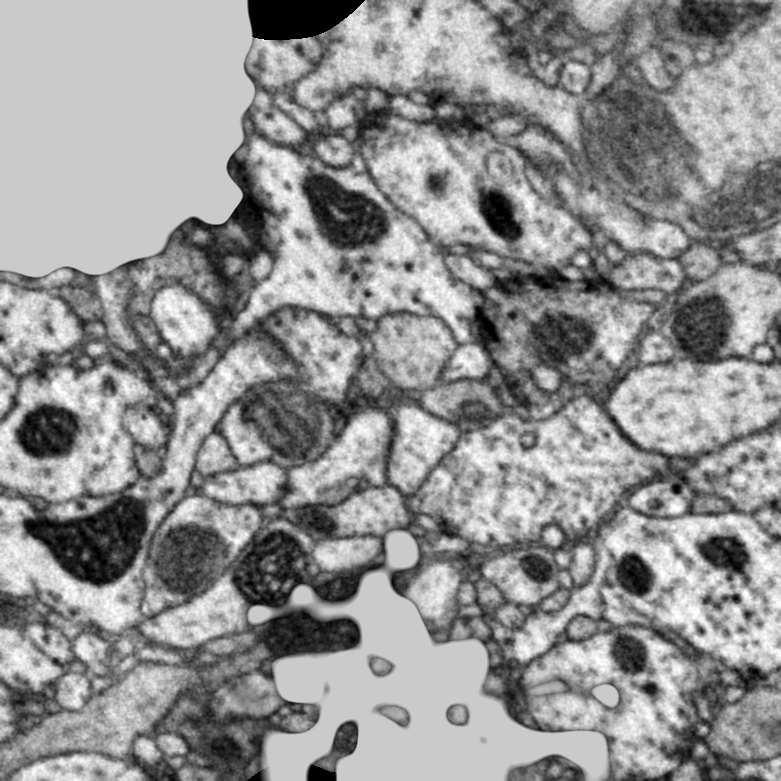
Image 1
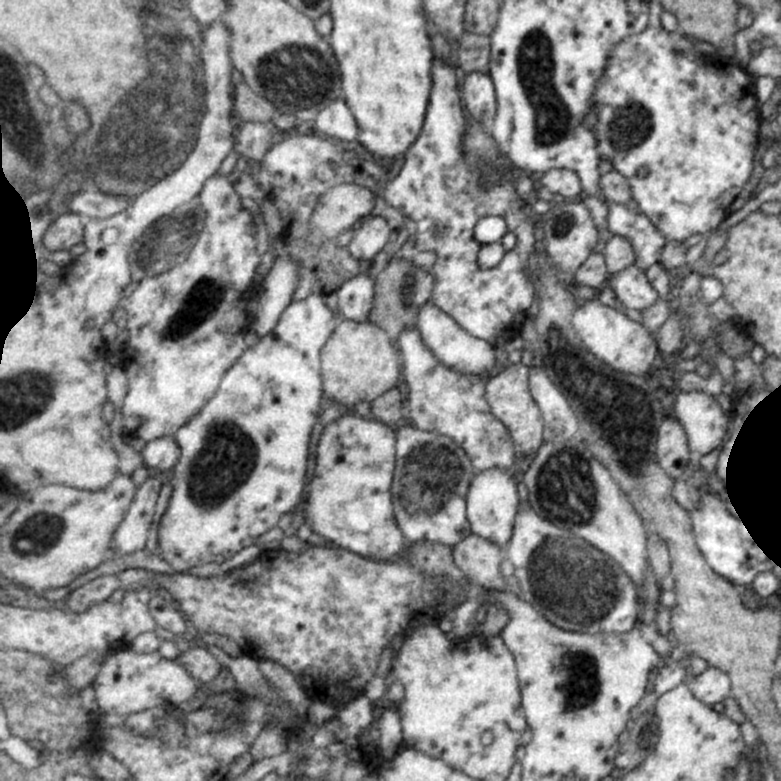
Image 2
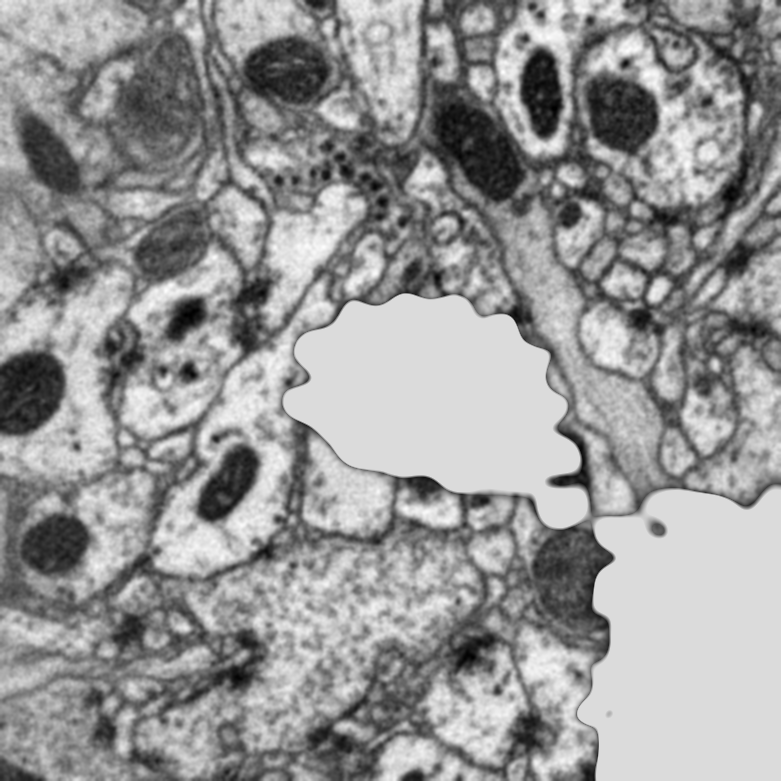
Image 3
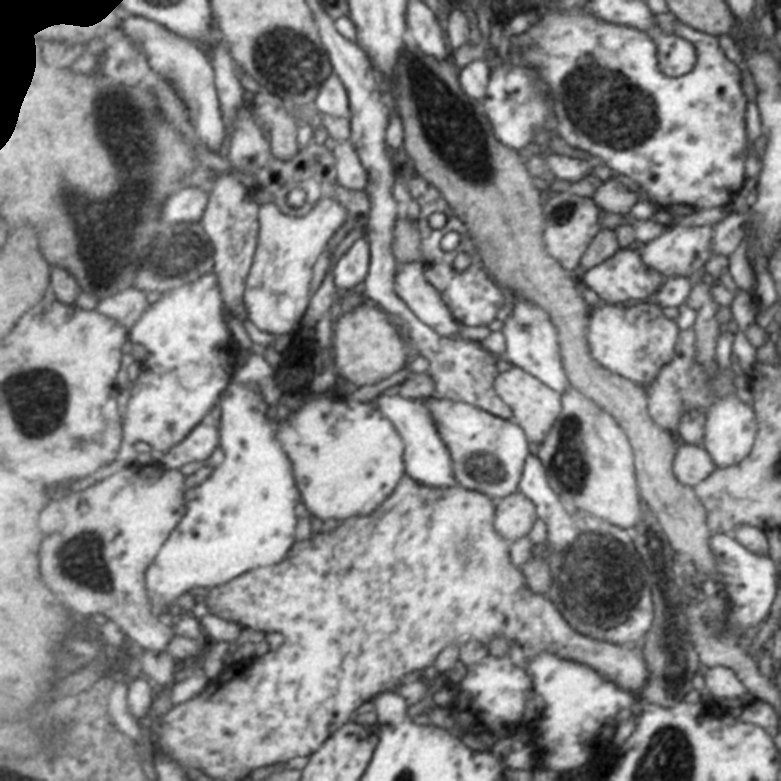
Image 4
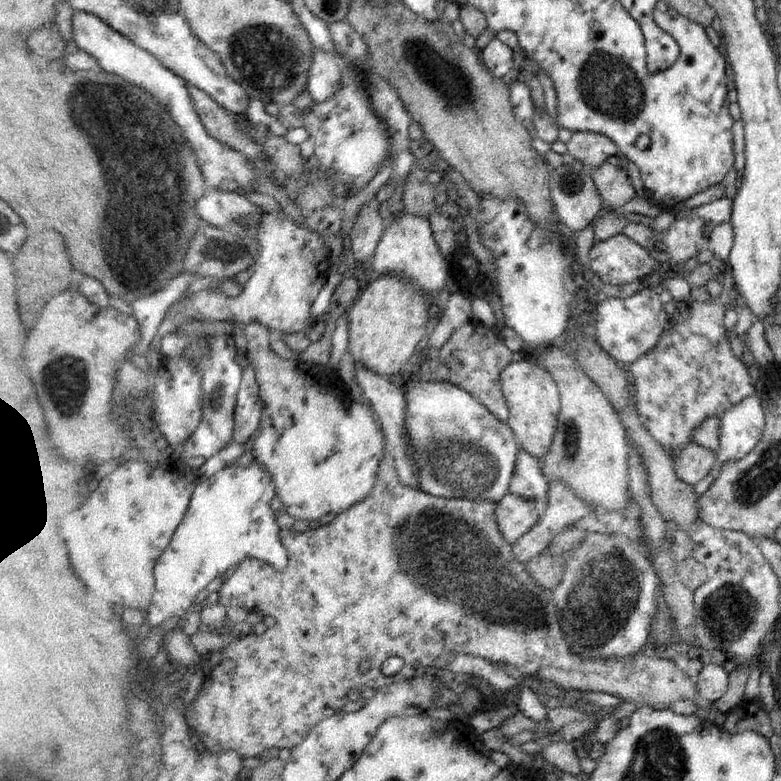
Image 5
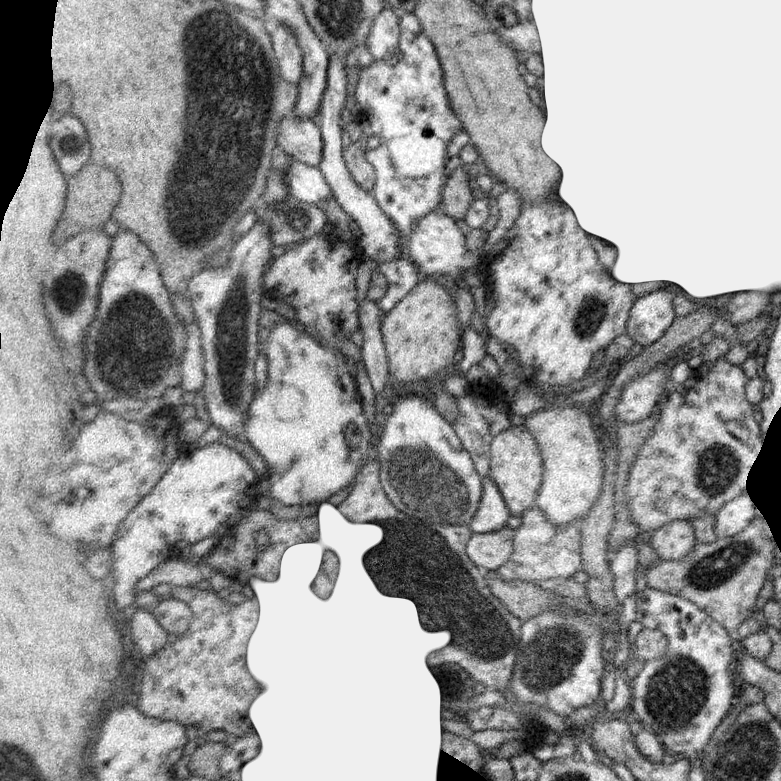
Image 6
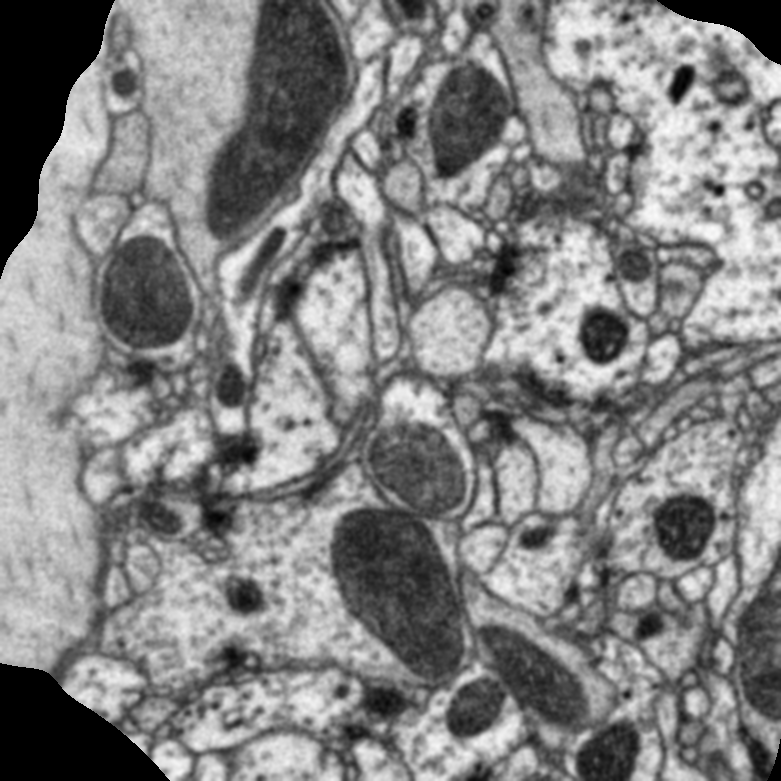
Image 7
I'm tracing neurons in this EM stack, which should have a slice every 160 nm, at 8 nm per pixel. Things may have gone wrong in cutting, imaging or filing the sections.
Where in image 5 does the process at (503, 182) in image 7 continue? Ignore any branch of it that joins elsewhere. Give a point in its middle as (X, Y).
(421, 200)

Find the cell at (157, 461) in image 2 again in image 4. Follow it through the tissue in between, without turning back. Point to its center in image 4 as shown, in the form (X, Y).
(205, 441)

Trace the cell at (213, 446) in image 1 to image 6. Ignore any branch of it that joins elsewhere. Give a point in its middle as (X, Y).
(488, 552)

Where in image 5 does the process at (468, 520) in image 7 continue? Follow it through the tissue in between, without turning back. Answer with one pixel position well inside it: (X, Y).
(530, 481)

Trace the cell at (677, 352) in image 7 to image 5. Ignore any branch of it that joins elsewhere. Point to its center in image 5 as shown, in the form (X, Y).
(616, 262)

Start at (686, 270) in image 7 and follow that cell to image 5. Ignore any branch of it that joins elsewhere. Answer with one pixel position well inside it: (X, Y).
(614, 184)

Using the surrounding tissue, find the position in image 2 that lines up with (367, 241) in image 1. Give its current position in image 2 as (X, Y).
(243, 424)

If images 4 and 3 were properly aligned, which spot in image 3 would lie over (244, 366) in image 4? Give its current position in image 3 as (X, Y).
(249, 359)

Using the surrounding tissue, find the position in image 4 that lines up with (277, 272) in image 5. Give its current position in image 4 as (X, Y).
(268, 278)

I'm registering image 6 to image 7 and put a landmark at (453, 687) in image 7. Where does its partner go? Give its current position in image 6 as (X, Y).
(513, 659)

